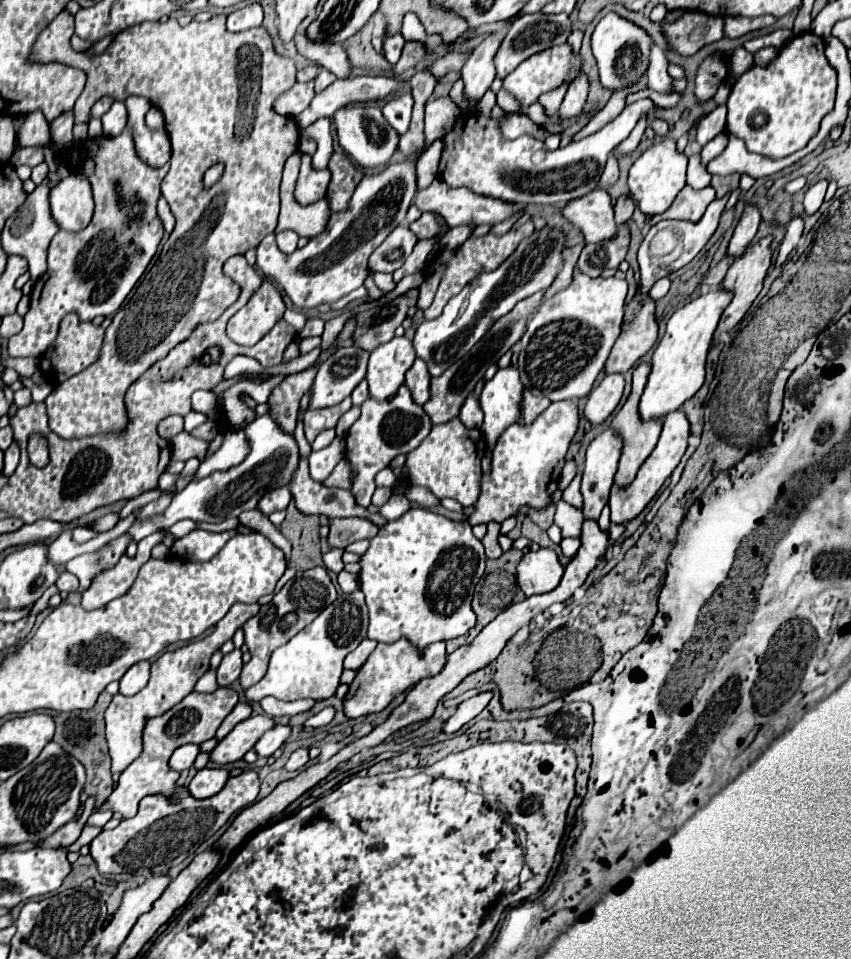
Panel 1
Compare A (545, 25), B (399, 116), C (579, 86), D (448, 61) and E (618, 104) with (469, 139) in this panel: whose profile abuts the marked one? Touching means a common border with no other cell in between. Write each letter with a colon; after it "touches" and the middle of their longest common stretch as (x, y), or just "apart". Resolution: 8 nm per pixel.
A: apart
B: apart
C: apart
D: apart
E: touches (601, 128)

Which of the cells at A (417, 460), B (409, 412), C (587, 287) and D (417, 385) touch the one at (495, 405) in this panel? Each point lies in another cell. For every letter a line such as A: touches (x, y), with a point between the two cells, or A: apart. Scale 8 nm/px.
A: touches (483, 438)
B: apart
C: touches (520, 377)
D: apart

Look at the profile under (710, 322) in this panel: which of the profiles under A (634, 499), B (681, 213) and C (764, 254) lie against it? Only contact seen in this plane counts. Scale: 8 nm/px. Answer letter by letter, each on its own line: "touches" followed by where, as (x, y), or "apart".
A: touches (671, 411)
B: apart
C: touches (723, 311)

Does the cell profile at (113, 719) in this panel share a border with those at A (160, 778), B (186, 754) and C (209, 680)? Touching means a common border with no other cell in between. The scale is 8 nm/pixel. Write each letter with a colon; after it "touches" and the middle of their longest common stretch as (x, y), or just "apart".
A: touches (149, 718)
B: apart
C: touches (201, 677)

